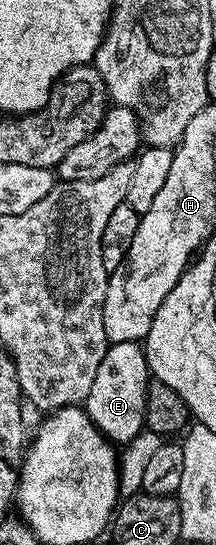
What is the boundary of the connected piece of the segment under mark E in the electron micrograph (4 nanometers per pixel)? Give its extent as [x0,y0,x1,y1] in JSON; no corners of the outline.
[84,340,151,446]

